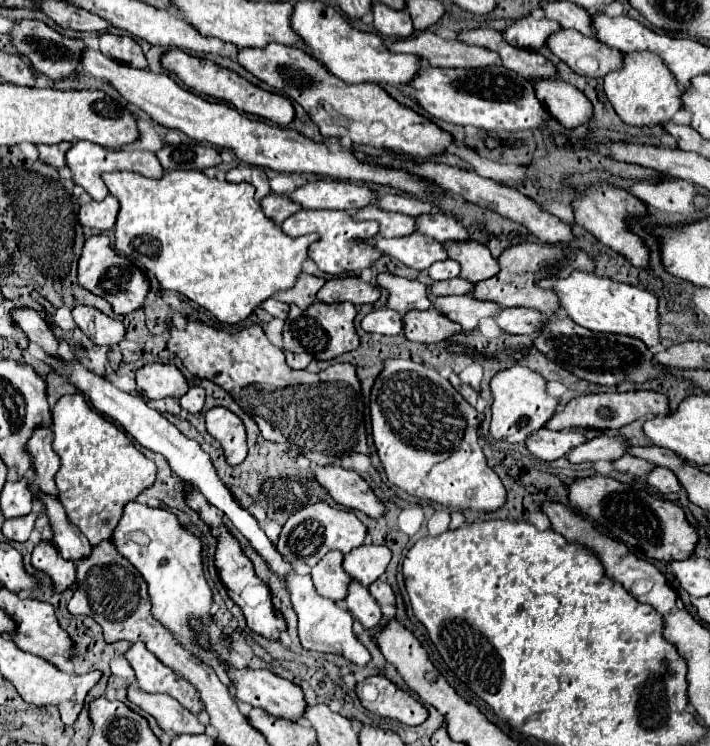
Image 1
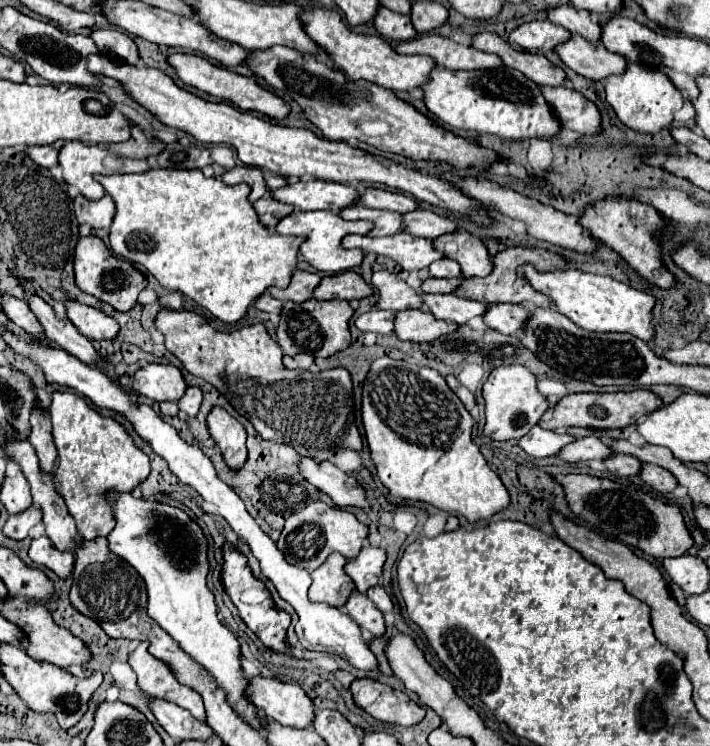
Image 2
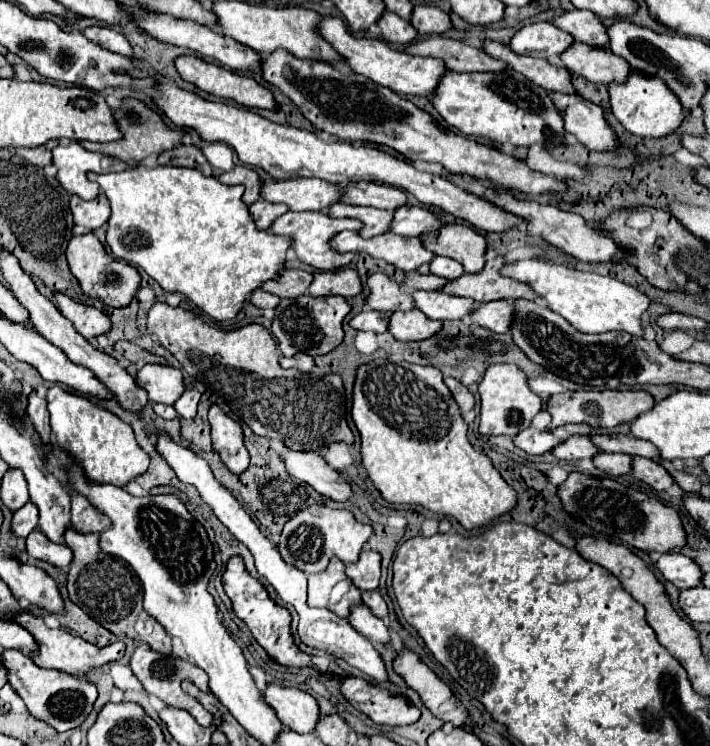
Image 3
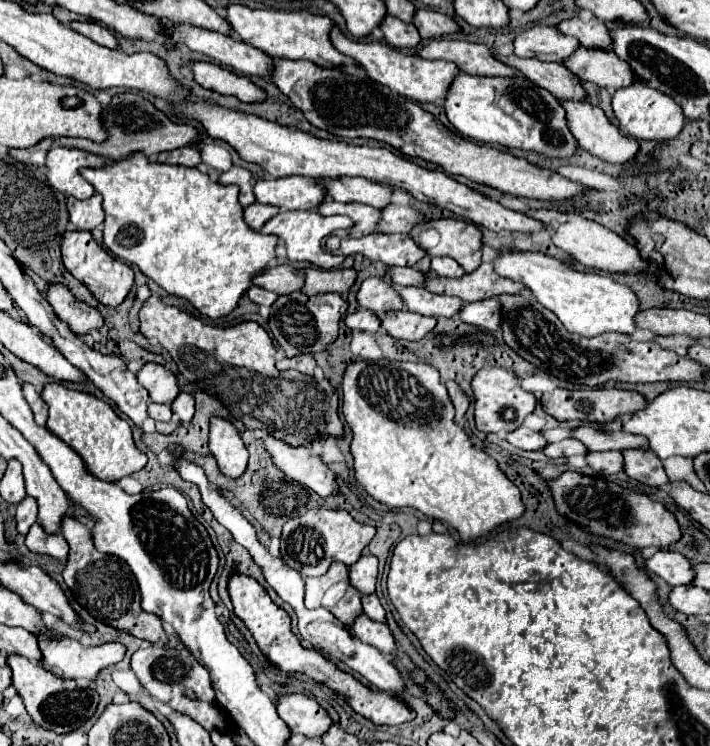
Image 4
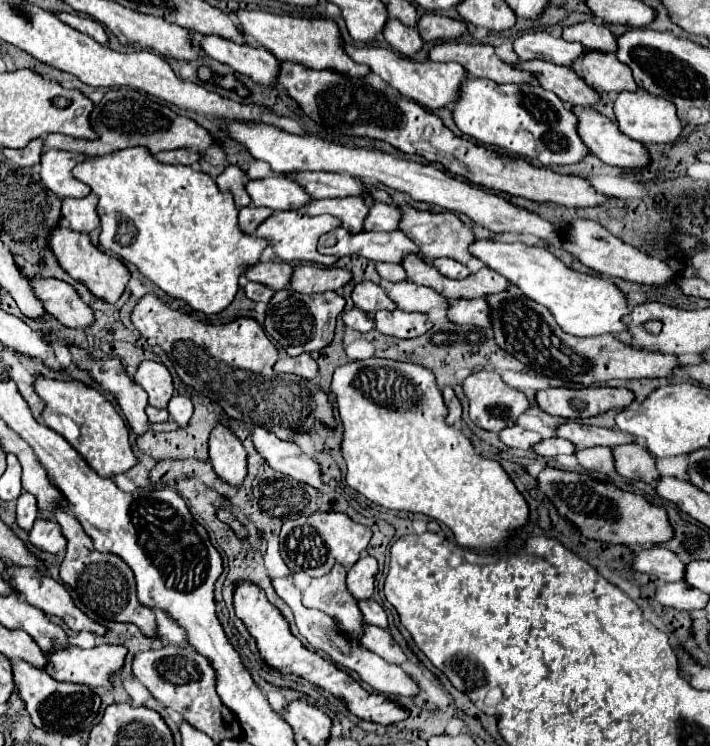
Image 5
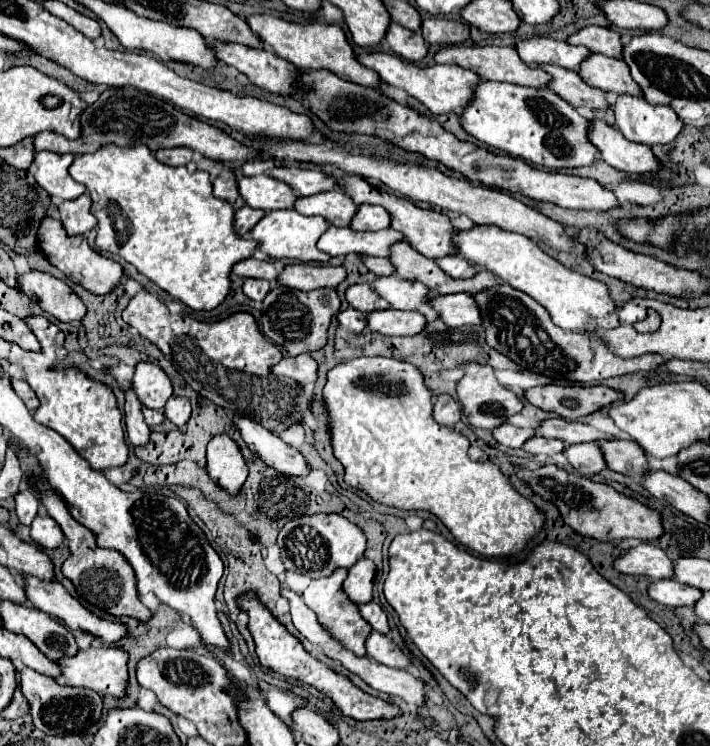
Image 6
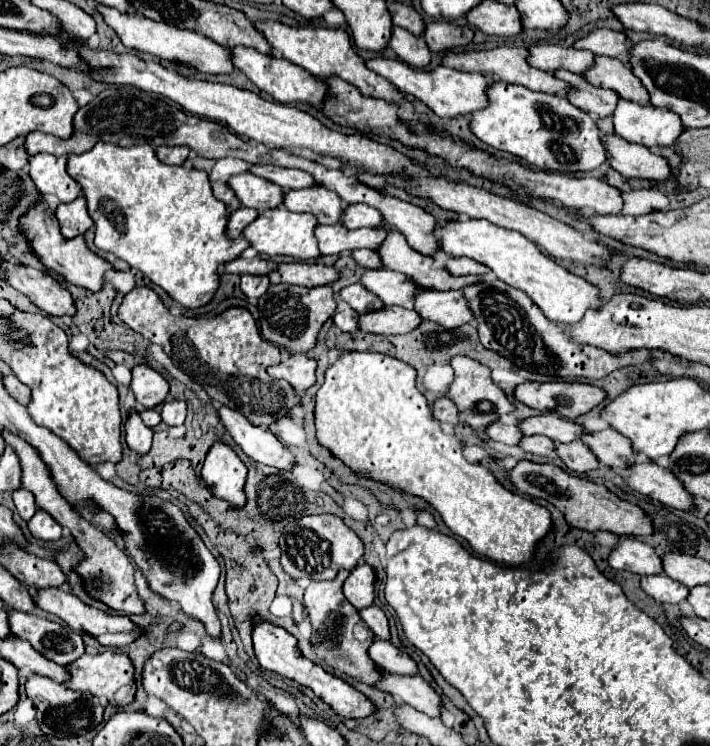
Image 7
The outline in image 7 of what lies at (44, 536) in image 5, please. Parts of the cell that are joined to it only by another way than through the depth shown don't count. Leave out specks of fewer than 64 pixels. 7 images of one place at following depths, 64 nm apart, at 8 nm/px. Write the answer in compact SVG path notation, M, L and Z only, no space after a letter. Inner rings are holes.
M38 510L32 520L28 522L28 528L32 532L34 538L38 540L46 540L46 542L56 542L62 538L62 528L60 524L50 516L46 514L44 510Z

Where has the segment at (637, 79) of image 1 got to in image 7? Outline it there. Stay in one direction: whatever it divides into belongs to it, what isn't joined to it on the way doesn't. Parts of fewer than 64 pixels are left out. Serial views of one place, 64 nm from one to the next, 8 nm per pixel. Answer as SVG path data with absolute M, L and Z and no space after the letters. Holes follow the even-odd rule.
M624 98L618 100L614 110L614 128L624 140L646 148L670 146L684 130L678 114L664 108L642 106Z

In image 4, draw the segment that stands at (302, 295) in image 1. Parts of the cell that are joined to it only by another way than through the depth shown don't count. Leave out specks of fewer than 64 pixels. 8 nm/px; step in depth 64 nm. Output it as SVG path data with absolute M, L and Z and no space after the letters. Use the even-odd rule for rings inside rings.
M274 266L274 268L268 268L264 274L258 274L254 278L254 284L264 290L272 290L278 296L292 294L296 290L302 290L304 272L292 266Z

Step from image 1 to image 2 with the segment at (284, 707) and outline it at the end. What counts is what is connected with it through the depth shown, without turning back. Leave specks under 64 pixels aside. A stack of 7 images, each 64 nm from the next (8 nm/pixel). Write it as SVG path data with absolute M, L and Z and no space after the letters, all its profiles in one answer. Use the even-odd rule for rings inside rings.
M248 678L246 698L268 718L284 726L306 728L314 718L314 704L298 684L286 684L278 678Z

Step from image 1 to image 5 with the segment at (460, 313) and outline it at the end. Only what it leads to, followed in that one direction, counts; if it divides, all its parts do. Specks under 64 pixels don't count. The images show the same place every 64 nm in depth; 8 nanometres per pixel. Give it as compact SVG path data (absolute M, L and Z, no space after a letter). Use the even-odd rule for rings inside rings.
M396 282L396 284L384 284L390 298L398 304L400 310L406 312L422 312L428 314L432 308L442 308L448 310L450 300L440 296L438 292L418 286L414 282Z

